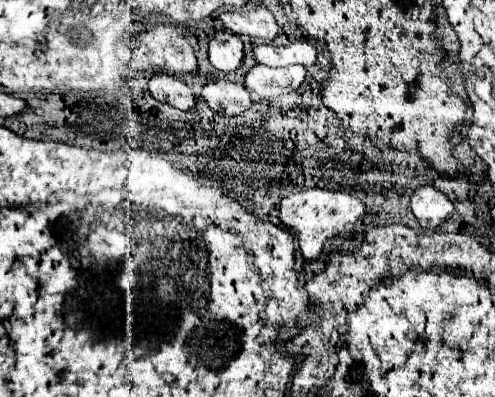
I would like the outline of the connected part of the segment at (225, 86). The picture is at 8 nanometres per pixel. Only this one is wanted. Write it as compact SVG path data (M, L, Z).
M225 79L207 83L201 89L201 97L205 99L211 111L223 113L225 117L243 115L253 105L253 99L243 85L235 85Z

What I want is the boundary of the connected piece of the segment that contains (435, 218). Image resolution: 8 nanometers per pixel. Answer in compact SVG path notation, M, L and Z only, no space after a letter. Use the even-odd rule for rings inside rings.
M419 187L411 195L411 211L423 229L437 229L453 213L453 203L435 187Z

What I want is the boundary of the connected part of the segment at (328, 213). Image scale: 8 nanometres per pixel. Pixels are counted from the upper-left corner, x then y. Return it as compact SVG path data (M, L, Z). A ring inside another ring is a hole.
M307 189L293 193L281 201L281 221L287 227L297 227L299 245L303 251L303 257L307 261L315 261L321 257L325 243L333 237L350 239L355 235L355 223L367 213L367 207L361 199L341 193L341 191L327 191L327 189Z

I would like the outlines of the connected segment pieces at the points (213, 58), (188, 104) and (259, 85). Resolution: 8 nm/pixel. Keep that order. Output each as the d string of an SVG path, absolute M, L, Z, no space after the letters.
M217 31L209 41L209 61L223 73L237 71L245 61L243 41L229 31Z
M157 73L151 77L149 91L157 101L167 103L181 111L191 111L197 105L193 89L189 89L181 79L165 73Z
M257 65L245 75L245 87L263 101L277 101L297 91L305 81L305 69L301 65L291 67L265 67Z

